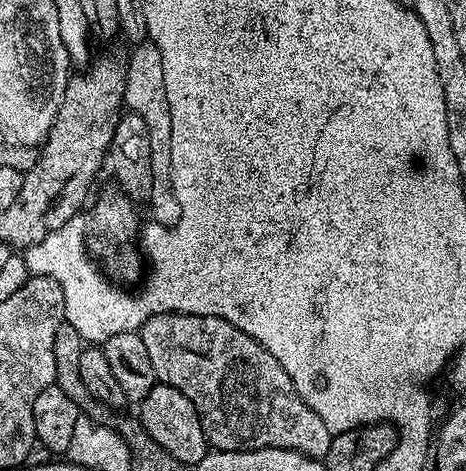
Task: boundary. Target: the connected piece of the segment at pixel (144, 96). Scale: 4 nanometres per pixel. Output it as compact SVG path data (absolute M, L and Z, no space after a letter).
M147 39L135 44L130 53L130 61L125 62L126 82L124 83L124 105L129 112L140 115L148 126L148 147L152 155L152 195L148 202L148 208L152 216L153 224L175 225L180 219L180 203L176 203L176 195L172 188L172 111L168 111L168 94L164 88L164 63L160 59L160 51L155 47L154 42Z

